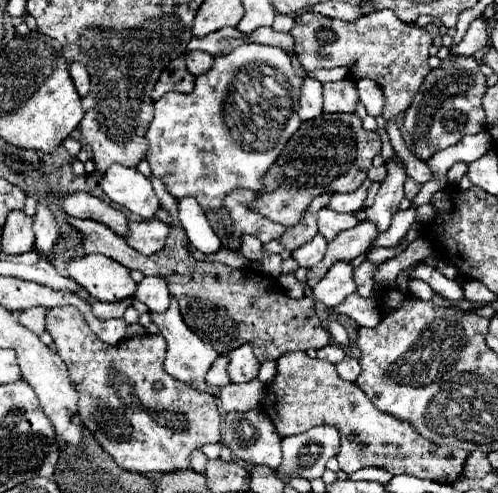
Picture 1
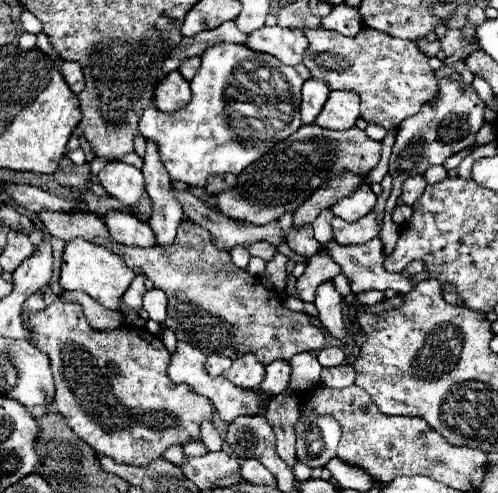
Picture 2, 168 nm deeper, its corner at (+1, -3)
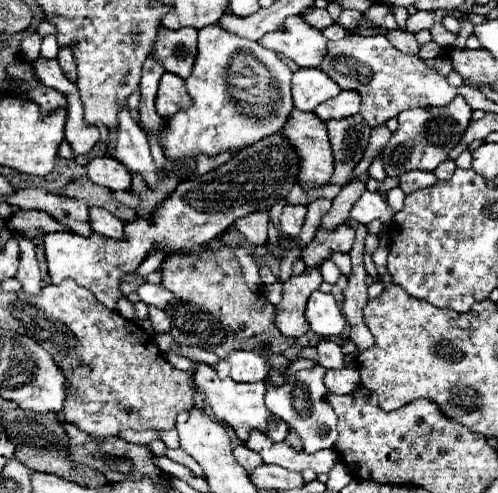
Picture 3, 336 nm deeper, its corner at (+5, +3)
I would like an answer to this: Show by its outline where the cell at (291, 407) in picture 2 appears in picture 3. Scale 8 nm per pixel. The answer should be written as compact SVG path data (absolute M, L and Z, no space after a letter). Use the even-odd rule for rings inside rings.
M273 416L273 420L269 422L269 430L267 432L269 432L267 436L269 436L271 442L281 442L281 440L285 440L289 428L287 428L287 424L281 418L275 418Z

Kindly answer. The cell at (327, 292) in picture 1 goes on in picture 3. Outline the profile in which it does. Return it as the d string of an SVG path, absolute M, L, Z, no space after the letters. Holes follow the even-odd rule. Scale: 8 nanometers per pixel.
M315 290L307 302L307 320L319 336L341 336L345 330L345 316L335 304L333 294Z

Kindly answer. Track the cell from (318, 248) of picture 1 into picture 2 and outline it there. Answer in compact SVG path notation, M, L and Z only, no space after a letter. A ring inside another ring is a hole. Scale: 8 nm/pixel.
M291 226L287 232L287 244L295 254L305 258L311 258L319 252L319 242L315 240L311 226Z

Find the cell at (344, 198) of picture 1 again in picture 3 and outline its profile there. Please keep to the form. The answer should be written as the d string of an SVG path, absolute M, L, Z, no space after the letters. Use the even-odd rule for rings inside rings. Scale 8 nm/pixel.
M363 192L361 198L353 204L349 218L353 218L359 224L369 224L371 220L379 218L383 220L383 224L391 224L393 212L389 208L389 204L377 194L377 192Z

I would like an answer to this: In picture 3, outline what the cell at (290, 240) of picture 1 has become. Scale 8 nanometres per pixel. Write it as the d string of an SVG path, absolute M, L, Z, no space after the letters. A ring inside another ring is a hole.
M295 108L283 134L293 142L293 146L297 146L297 154L301 154L299 184L305 190L331 184L333 150L325 124L313 112L301 112Z

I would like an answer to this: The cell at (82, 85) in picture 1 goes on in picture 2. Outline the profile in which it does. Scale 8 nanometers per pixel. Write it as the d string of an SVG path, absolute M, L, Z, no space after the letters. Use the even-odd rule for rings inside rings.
M63 62L61 64L61 74L67 82L67 86L79 94L83 88L85 88L85 78L83 78L83 72L81 72L81 66L79 64L73 64L73 62Z

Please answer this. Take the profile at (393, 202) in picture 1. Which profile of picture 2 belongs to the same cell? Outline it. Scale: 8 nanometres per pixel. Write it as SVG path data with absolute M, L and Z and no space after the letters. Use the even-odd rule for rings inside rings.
M375 212L367 214L357 222L345 222L341 218L333 218L333 240L339 244L365 244L379 236L379 226L375 220Z

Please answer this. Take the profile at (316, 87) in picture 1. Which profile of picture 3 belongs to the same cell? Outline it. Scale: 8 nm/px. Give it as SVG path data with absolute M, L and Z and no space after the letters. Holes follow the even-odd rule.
M299 68L293 74L293 102L303 112L311 112L339 92L341 88L319 68Z

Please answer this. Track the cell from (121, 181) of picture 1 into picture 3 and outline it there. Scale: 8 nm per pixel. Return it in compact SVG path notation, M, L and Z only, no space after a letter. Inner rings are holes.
M111 156L93 158L87 166L87 176L91 178L91 182L105 186L109 190L129 190L131 188L129 170Z

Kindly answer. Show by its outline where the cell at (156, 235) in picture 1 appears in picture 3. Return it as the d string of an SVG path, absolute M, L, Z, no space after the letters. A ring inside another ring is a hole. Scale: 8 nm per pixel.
M91 208L89 222L97 234L103 234L113 240L125 238L125 222L105 208Z

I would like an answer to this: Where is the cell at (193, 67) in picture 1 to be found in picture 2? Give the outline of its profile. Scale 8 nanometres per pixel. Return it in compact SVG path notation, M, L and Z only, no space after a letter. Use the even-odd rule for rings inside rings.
M185 58L185 60L181 62L181 66L179 66L181 76L183 76L185 80L191 80L191 78L197 74L199 64L201 64L201 60L199 60L199 58Z

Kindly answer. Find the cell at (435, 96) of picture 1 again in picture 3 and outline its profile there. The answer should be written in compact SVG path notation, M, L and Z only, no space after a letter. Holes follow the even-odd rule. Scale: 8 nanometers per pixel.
M455 96L447 106L441 108L413 108L397 116L397 130L389 144L381 152L385 172L389 176L401 176L409 170L435 170L437 164L449 158L449 152L459 144L467 126L471 124L471 106L463 96Z

